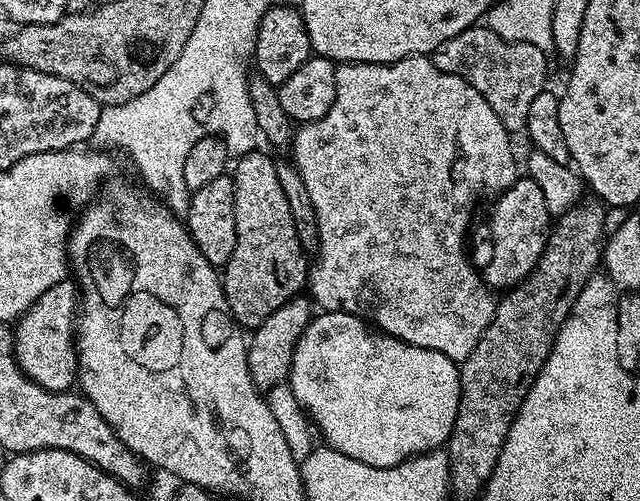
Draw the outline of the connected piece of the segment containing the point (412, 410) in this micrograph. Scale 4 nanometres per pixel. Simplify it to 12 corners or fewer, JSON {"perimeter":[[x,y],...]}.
{"perimeter":[[322,311],[288,382],[325,446],[449,444],[459,364]]}

